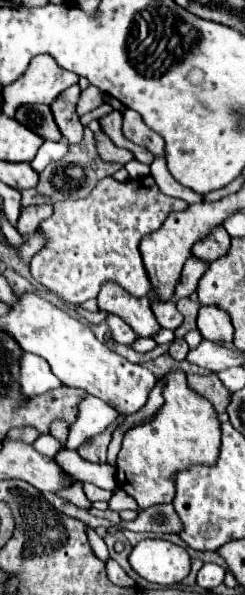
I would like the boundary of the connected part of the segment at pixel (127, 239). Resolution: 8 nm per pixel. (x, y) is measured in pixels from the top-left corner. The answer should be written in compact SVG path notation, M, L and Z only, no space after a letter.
M108 176L98 182L98 186L90 192L88 198L66 200L66 202L54 204L54 214L38 226L38 232L46 236L46 244L32 258L30 272L44 288L52 290L64 302L70 302L70 304L82 304L90 298L96 298L102 284L106 284L106 282L116 282L118 286L122 286L126 292L130 292L136 298L148 296L152 290L152 284L142 266L142 256L140 256L138 244L146 234L158 230L170 212L186 210L188 206L190 206L188 202L160 192L160 188L156 184L146 186L144 180L118 182L112 176Z

